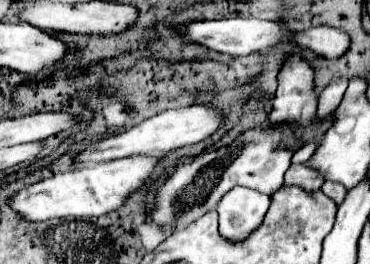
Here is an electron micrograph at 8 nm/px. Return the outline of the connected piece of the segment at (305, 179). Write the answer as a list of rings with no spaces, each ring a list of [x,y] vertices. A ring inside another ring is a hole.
[[[292,163],[284,175],[284,184],[287,186],[299,186],[305,188],[307,192],[315,192],[323,184],[323,176],[309,168],[306,163]]]

